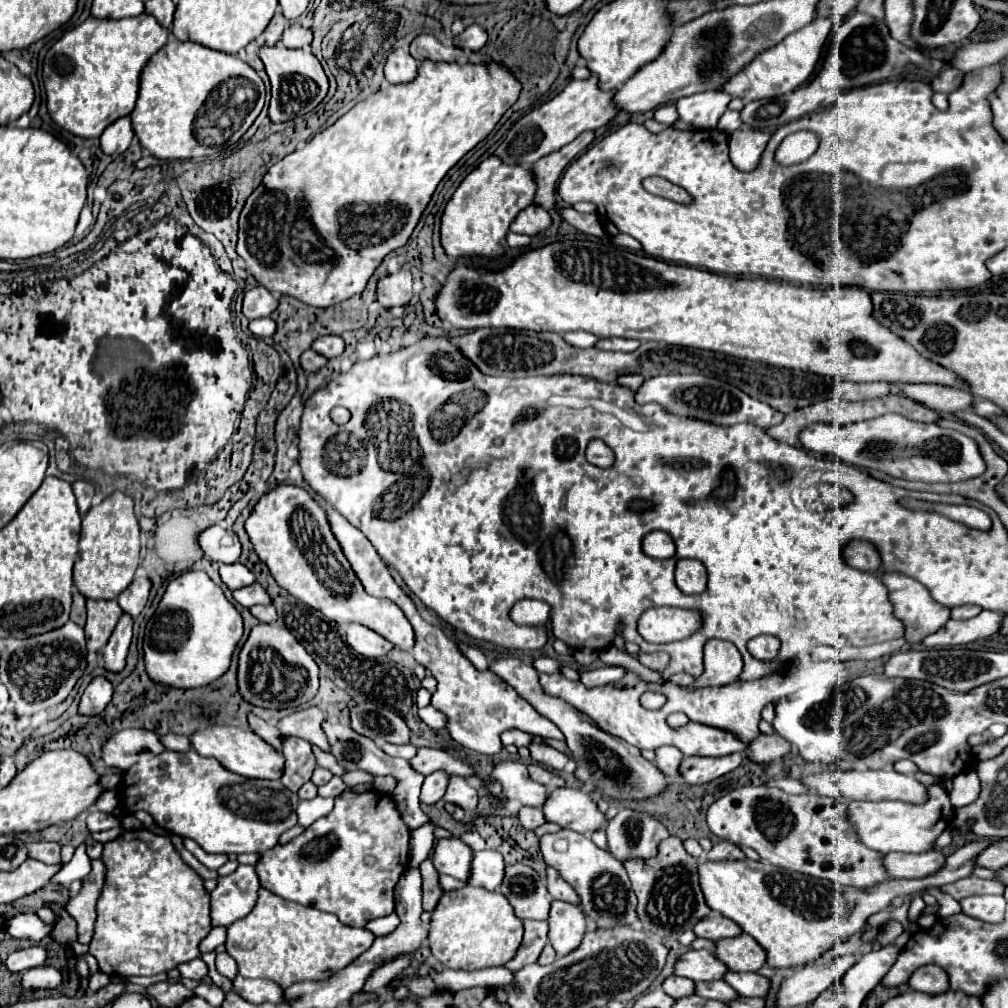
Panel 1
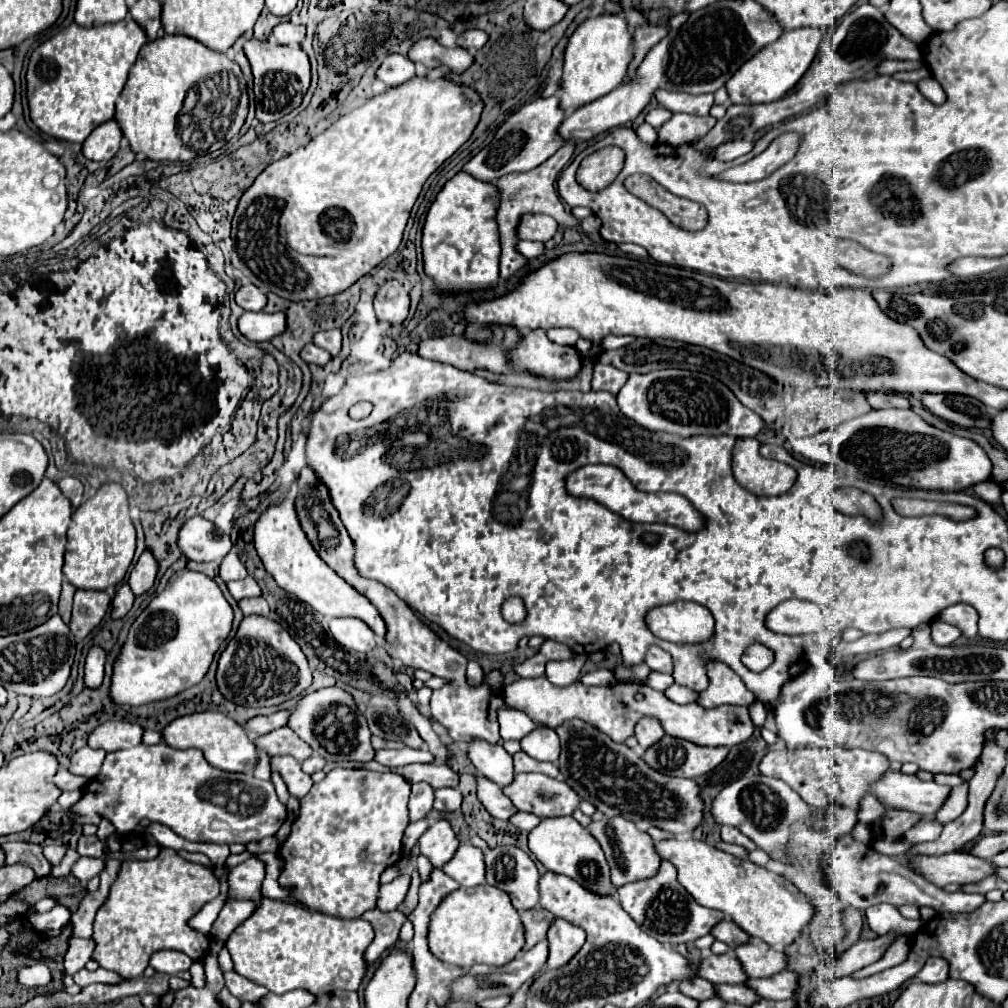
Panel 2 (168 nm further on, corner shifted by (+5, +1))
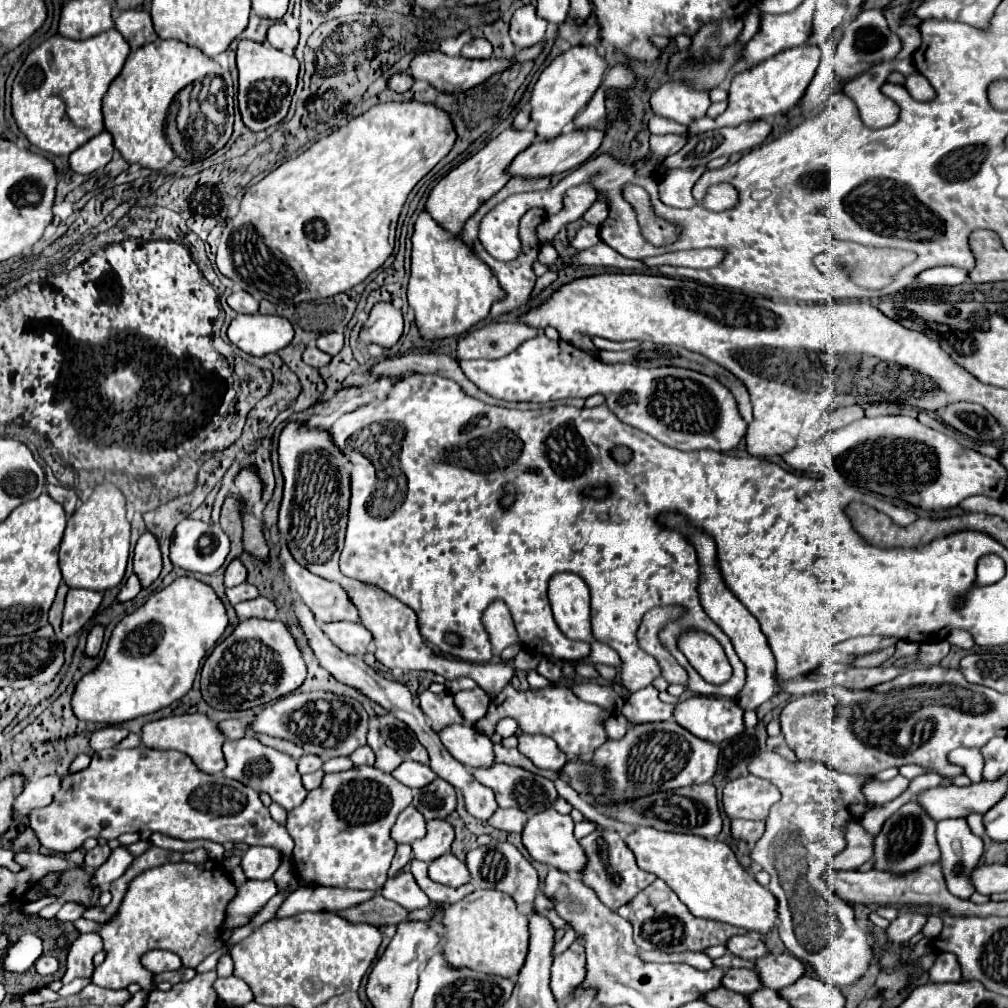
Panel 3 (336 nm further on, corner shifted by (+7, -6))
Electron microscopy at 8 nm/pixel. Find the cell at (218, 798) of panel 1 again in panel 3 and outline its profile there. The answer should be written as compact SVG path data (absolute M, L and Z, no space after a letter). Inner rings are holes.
M139 746L133 750L113 748L95 752L89 768L65 776L61 790L55 794L53 802L45 808L37 808L29 816L31 828L37 834L39 842L57 852L73 852L83 846L85 838L119 838L125 832L141 832L151 830L179 840L211 840L217 844L225 842L243 842L247 846L271 846L283 852L287 858L291 856L291 838L287 836L285 826L275 822L269 814L269 808L261 802L259 792L231 780L223 774L205 774L195 768L195 762L177 750L155 750L147 746Z

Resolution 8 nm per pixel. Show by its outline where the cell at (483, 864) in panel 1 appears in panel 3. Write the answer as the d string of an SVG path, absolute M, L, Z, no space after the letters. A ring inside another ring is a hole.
M447 852L443 856L439 856L439 860L433 860L429 864L429 878L433 882L451 886L451 888L459 888L467 882L471 882L471 874L465 862L461 862L455 854Z

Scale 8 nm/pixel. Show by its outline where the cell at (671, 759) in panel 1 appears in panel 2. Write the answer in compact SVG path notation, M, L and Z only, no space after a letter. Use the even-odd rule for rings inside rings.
M645 717L641 721L637 721L637 729L635 729L635 739L639 741L641 749L647 749L649 745L655 745L661 735L665 731L661 729L661 723L657 723L653 717Z

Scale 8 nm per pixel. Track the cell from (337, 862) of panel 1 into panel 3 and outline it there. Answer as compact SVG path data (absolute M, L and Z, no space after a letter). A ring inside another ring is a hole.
M371 766L325 774L321 786L311 790L303 804L287 814L285 828L295 842L293 870L297 878L305 886L383 888L397 846L391 838L391 828L395 816L407 808L411 800L411 790L405 784Z

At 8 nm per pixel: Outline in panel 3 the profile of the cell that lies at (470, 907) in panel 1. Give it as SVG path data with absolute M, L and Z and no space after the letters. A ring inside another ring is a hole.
M475 890L463 900L445 906L443 956L453 968L469 968L483 974L513 978L519 974L527 956L527 924L527 916L517 912L515 902L507 894L495 890Z

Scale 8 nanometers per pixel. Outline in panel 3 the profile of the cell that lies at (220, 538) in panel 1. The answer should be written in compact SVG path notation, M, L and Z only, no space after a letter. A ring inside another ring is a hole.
M185 518L177 524L171 540L171 562L187 572L211 574L229 554L227 534L203 520Z

